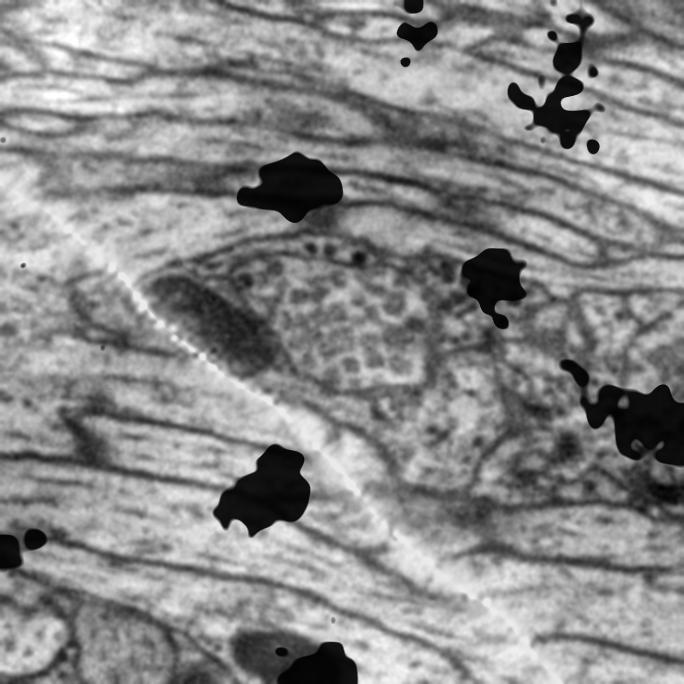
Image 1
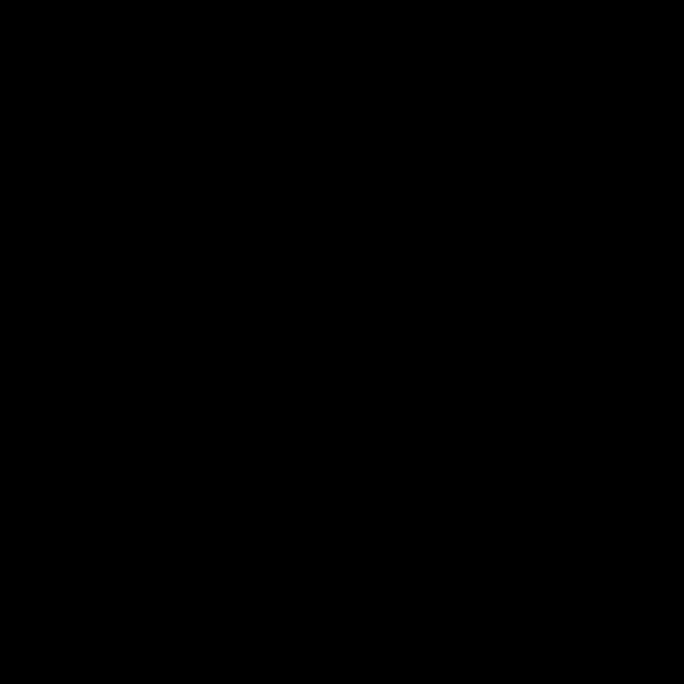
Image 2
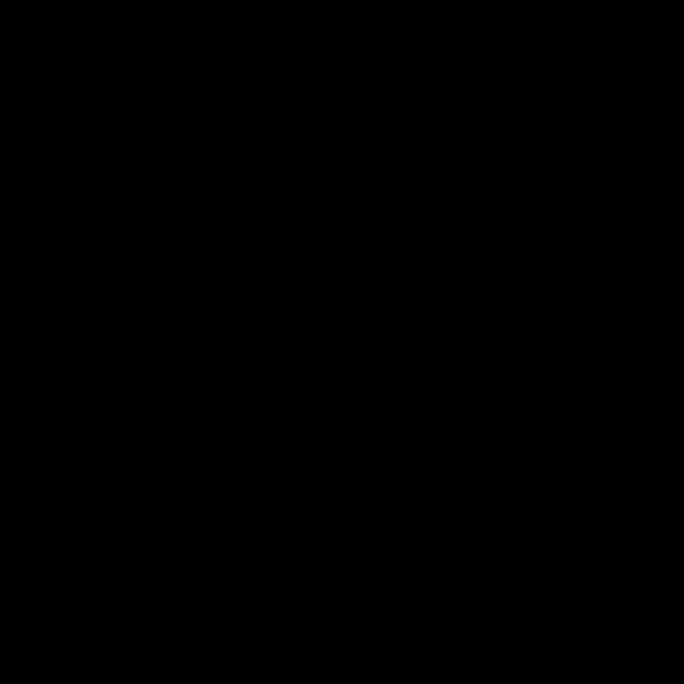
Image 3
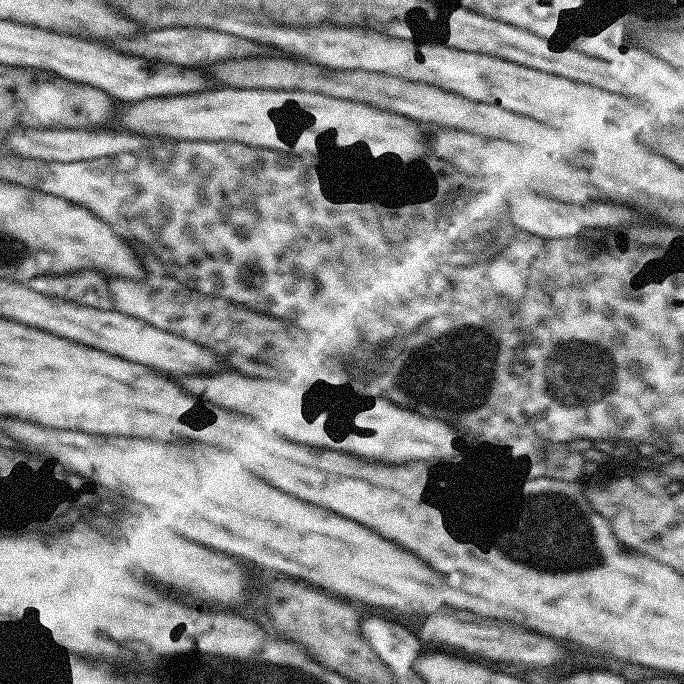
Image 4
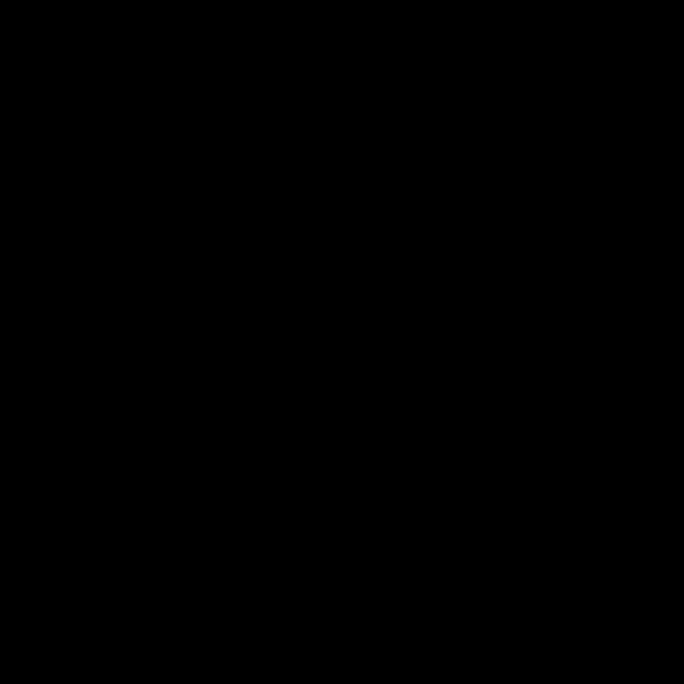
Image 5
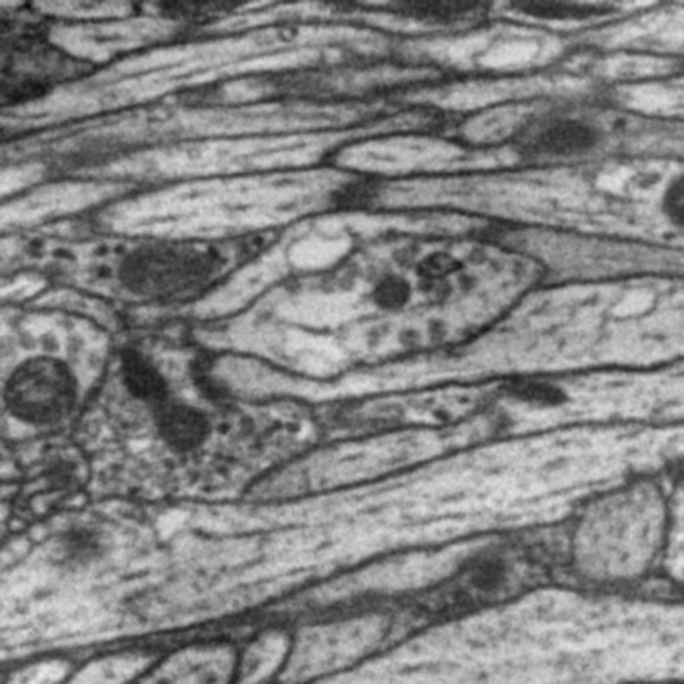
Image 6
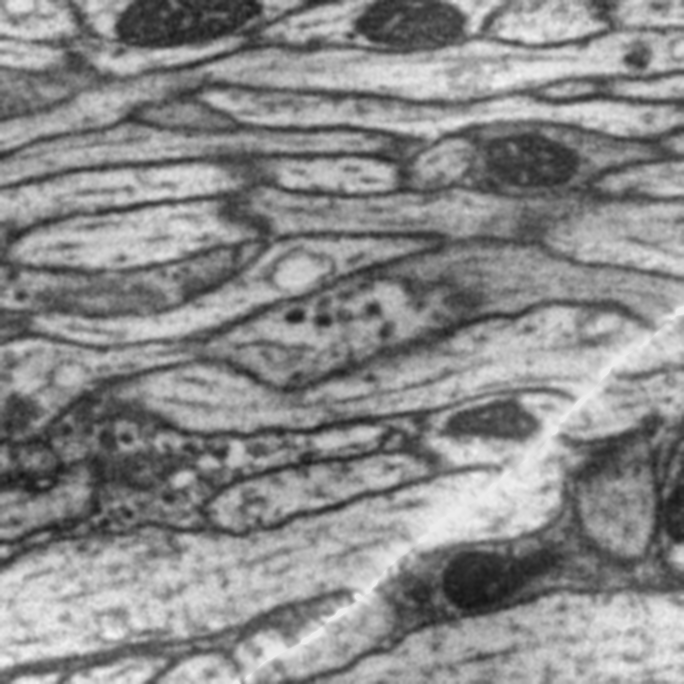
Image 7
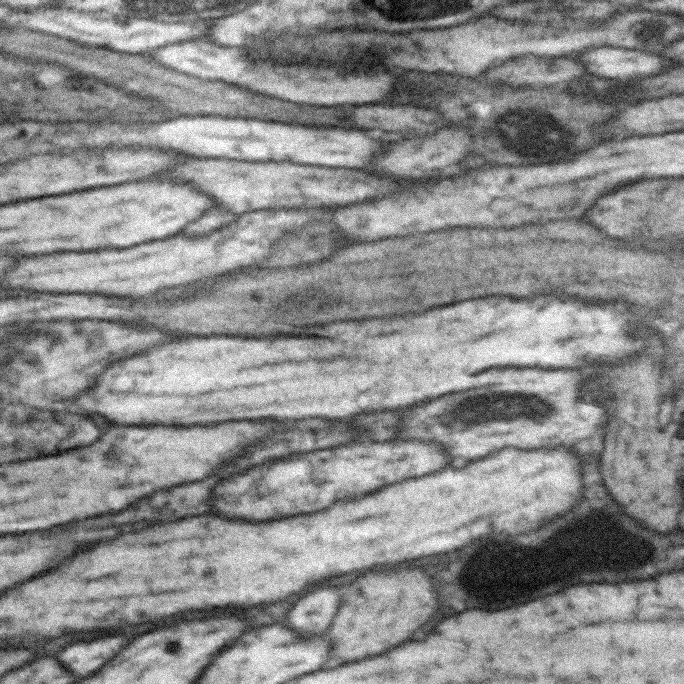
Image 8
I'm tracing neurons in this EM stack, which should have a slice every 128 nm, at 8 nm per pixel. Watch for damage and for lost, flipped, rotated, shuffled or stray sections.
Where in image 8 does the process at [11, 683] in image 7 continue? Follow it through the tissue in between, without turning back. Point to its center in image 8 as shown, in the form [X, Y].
[83, 658]

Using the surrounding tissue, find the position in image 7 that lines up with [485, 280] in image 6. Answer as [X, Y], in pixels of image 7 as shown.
[460, 302]

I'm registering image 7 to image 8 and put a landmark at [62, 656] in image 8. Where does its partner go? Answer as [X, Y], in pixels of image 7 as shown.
[22, 675]

